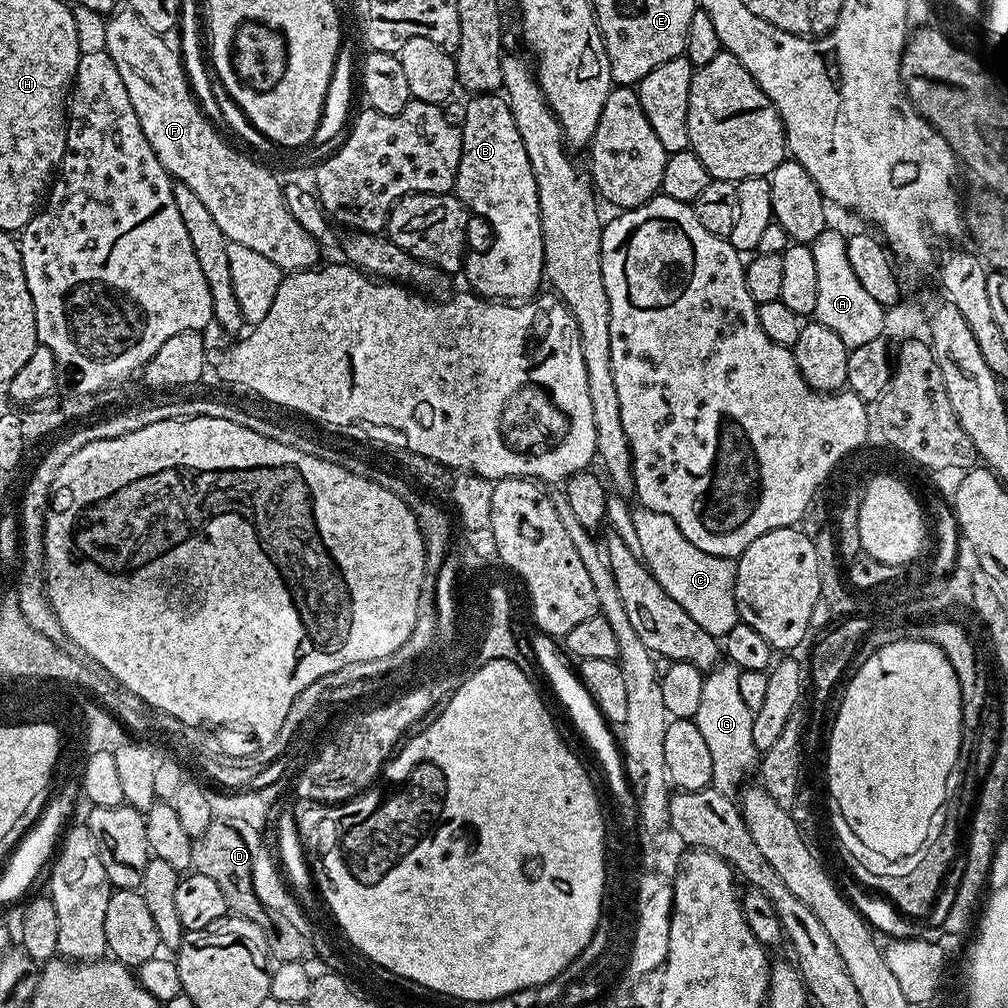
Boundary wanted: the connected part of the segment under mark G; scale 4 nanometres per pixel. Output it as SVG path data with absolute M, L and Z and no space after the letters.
M727 662L721 663L707 673L702 686L702 703L698 705L698 714L694 718L698 730L702 730L702 738L705 739L706 746L710 749L710 758L714 762L712 784L725 794L731 793L733 791L731 788L739 789L745 783L745 781L743 782L744 775L747 772L755 773L758 768L758 753L754 746L754 726L752 725L754 714L750 710L750 706L746 706L745 699L742 698L738 686L740 674L739 668L735 668L733 664Z

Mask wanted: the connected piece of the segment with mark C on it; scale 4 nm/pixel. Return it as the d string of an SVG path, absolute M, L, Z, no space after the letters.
M636 506L632 512L632 532L636 535L634 544L638 549L640 559L654 574L654 578L662 586L662 590L666 590L666 594L670 594L670 598L674 598L674 602L678 602L678 606L682 606L682 610L686 610L686 614L690 614L690 618L694 618L694 622L698 622L698 626L702 626L702 630L706 630L706 634L723 638L730 630L734 630L734 626L738 622L736 566L729 557L706 554L706 550L698 550L698 546L694 546L694 542L690 542L690 538L686 538L686 534L682 534L682 530L678 530L678 526L674 522L674 518L670 518L670 514L658 514L643 506Z

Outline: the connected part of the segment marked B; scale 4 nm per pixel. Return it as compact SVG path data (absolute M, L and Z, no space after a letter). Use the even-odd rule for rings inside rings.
M476 94L469 100L472 101L464 108L464 124L460 128L462 158L454 194L473 217L484 216L492 227L492 245L485 252L469 251L465 255L462 277L471 291L486 300L531 300L541 291L544 280L542 222L534 170L503 95Z

